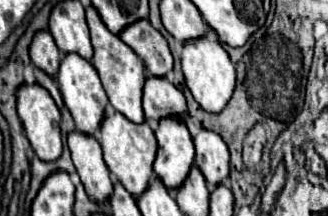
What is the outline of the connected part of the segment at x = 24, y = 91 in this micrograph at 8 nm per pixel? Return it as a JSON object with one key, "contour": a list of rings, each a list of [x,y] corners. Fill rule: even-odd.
{"contour":[[[21,86],[17,90],[17,112],[25,134],[41,160],[57,160],[61,156],[61,114],[55,100],[43,86]]]}

